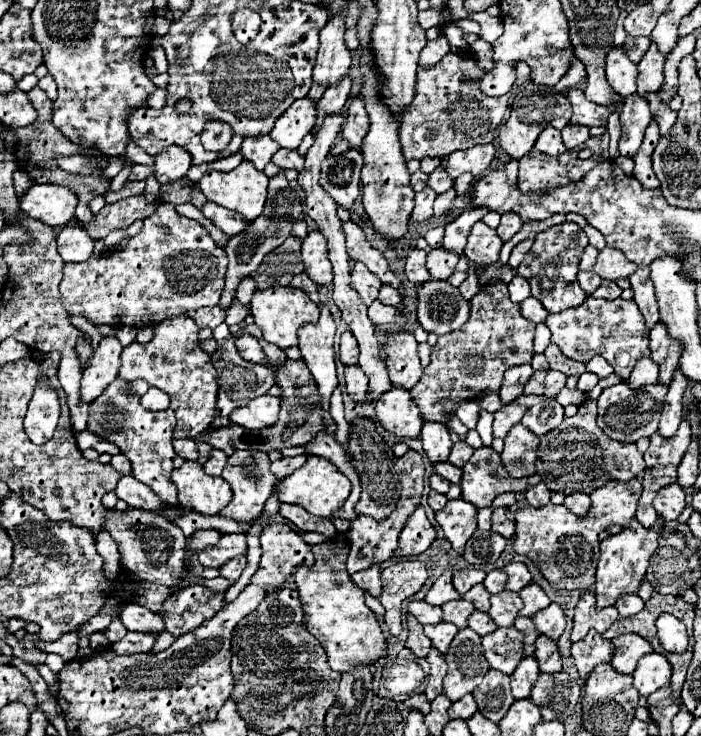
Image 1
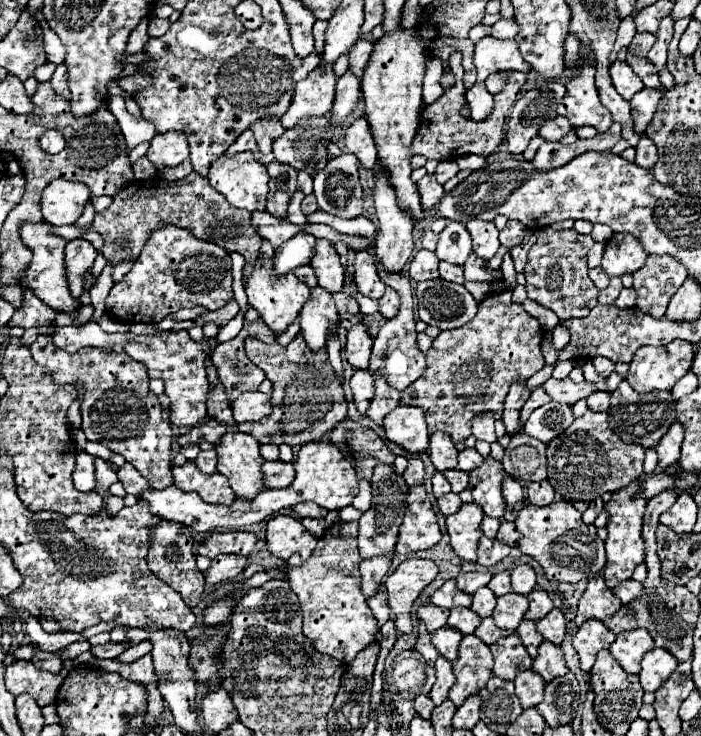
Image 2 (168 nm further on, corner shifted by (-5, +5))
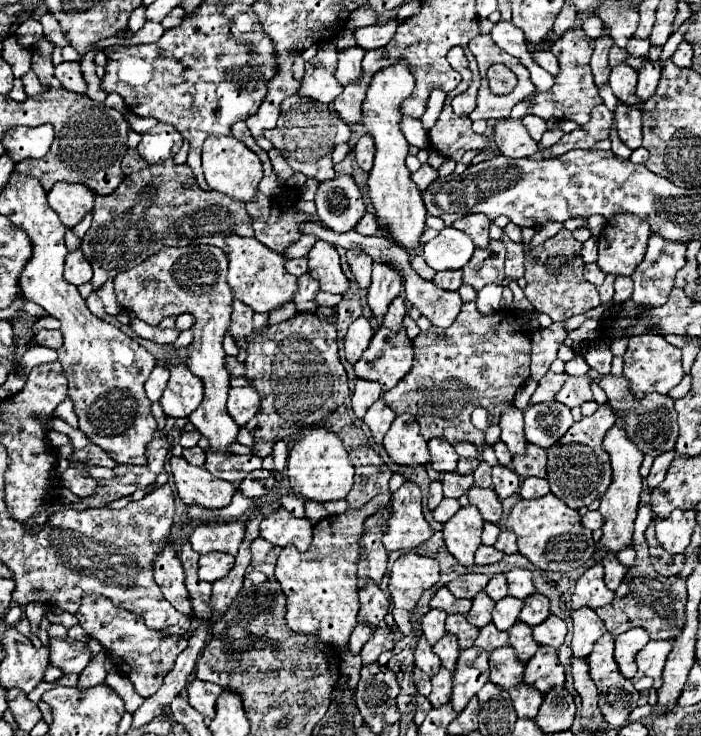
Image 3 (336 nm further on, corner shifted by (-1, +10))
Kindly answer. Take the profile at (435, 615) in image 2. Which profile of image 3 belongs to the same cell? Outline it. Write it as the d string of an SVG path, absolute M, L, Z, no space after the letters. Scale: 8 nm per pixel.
M430 609L426 615L422 615L422 621L420 621L422 633L430 645L434 645L446 633L446 629L444 629L446 615L448 613L444 609Z

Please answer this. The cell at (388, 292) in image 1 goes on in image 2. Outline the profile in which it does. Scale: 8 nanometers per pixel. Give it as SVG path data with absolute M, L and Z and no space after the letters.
M388 286L384 296L378 300L378 312L384 320L388 320L388 318L394 318L398 314L398 308L400 308L400 296L396 290L392 290Z

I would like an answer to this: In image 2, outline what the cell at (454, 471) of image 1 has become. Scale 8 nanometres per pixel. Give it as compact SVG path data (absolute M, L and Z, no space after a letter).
M446 470L444 476L446 476L446 480L452 484L452 492L454 492L454 494L460 494L462 490L468 488L470 476L468 476L466 472L462 472L462 470Z

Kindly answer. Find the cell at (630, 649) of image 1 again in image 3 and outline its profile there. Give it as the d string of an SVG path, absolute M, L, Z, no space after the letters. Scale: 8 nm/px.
M634 627L634 629L628 629L624 633L620 633L614 643L616 643L616 651L614 651L614 659L620 667L620 673L626 677L626 679L632 679L636 675L636 653L650 641L648 637L648 631L642 629L642 627Z

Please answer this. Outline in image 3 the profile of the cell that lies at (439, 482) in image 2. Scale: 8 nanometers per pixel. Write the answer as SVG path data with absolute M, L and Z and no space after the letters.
M432 481L432 485L430 485L430 497L428 497L428 507L430 509L436 509L436 505L442 501L442 485L440 485L440 481Z

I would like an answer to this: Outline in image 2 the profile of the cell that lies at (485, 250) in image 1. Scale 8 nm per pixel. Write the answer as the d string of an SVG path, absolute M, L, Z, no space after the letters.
M470 220L466 222L466 230L470 232L472 236L472 242L474 242L474 252L480 256L480 258L486 258L490 260L496 250L500 248L500 242L498 242L498 230L494 226L494 222L484 222L484 220Z

